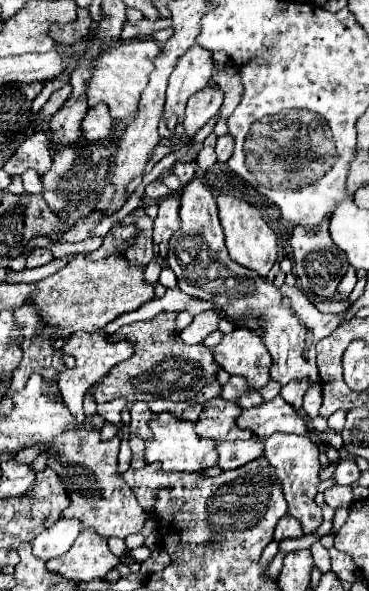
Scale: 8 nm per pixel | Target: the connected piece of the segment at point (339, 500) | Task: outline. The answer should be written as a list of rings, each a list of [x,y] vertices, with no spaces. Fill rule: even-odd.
[[[335,484],[335,486],[327,488],[323,494],[325,494],[327,506],[331,506],[331,508],[341,508],[341,506],[349,508],[353,504],[353,492],[351,492],[349,486]]]

